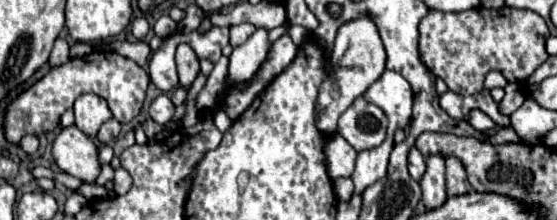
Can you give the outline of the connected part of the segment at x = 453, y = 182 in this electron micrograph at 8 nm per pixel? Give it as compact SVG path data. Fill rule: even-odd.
M446 157L446 189L448 195L464 195L471 190L466 171L456 157Z

